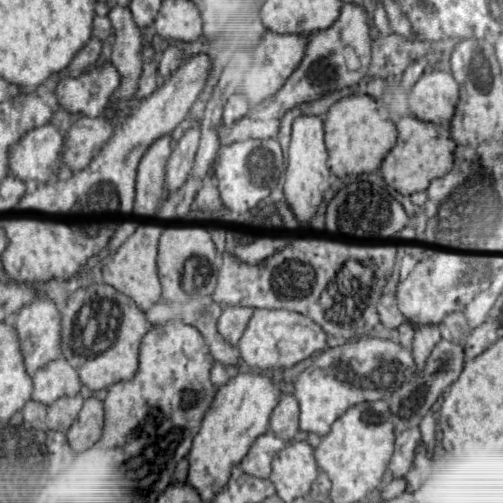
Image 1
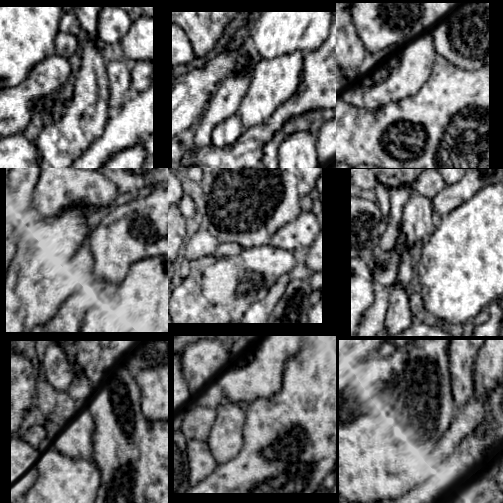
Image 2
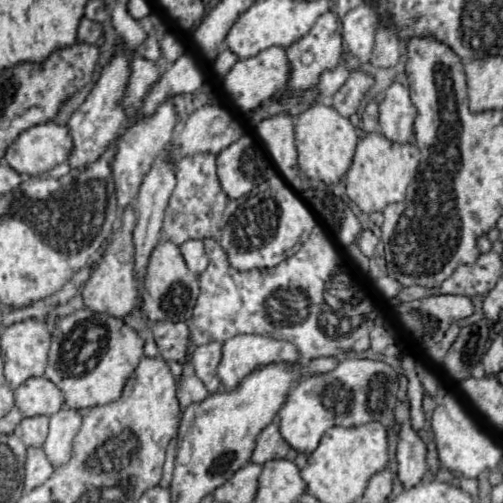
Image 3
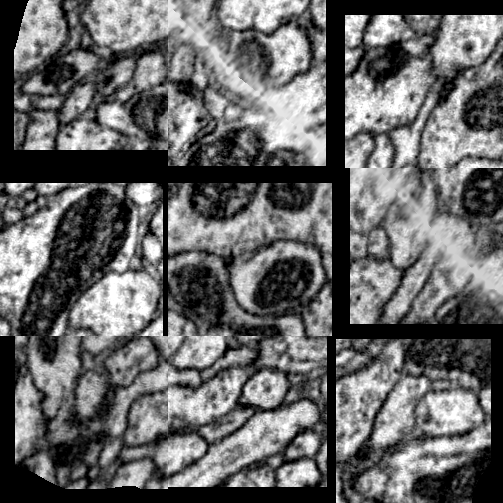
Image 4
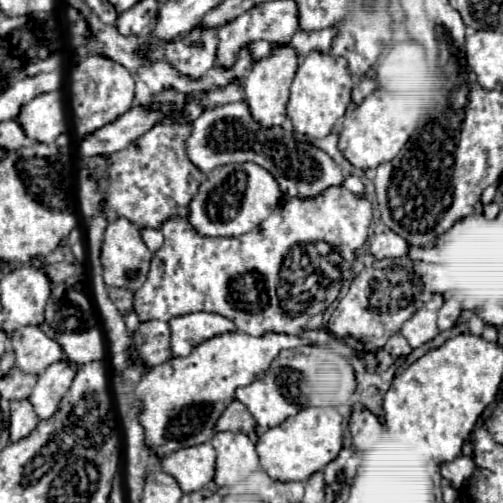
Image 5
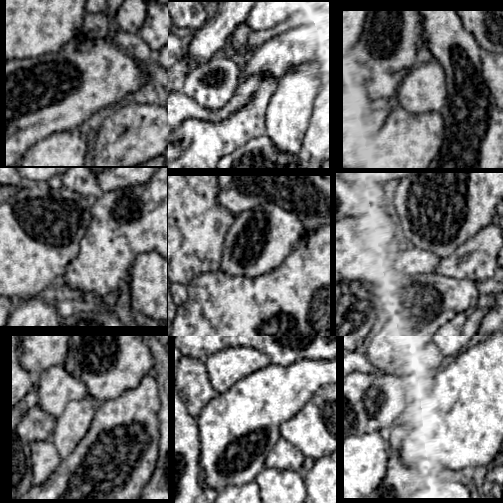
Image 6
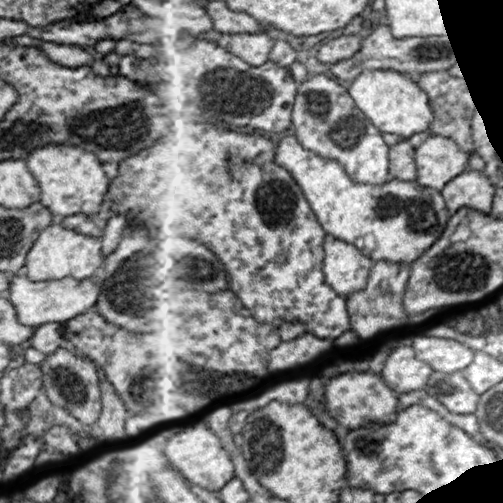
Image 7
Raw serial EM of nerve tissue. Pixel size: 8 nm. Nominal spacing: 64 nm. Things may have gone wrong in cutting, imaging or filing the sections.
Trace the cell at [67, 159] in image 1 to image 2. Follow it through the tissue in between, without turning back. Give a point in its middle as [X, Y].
[86, 117]

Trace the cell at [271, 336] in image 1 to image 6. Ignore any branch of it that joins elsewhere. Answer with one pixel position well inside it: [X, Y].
[225, 368]

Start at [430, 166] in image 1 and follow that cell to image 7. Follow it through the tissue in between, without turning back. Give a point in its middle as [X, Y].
[74, 180]

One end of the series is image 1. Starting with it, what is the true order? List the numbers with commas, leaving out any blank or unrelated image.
1, 2, 3, 4, 5, 6, 7

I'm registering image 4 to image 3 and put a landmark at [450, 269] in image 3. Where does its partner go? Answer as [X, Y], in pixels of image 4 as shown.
[81, 188]

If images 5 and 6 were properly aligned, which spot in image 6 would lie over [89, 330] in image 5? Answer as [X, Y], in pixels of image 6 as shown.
[106, 372]

